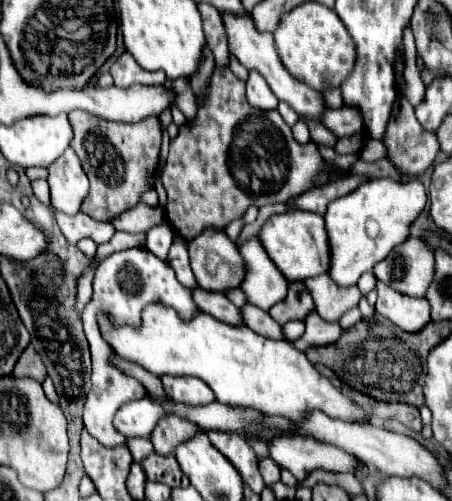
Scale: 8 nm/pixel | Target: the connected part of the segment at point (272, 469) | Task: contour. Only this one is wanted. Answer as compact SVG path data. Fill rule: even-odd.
M260 459L258 469L260 469L260 475L262 475L266 485L272 485L272 483L280 481L280 467L272 459Z

